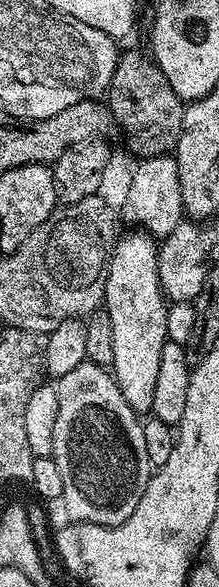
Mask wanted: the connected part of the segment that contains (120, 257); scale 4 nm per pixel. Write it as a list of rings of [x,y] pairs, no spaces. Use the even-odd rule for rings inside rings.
[[[143,231],[132,232],[136,233],[128,233],[125,237],[123,234],[112,250],[102,305],[114,327],[114,359],[110,372],[116,378],[118,391],[122,391],[122,399],[130,403],[137,415],[144,415],[154,403],[158,359],[162,359],[162,347],[168,340],[166,311],[169,302],[158,279],[157,242]]]

